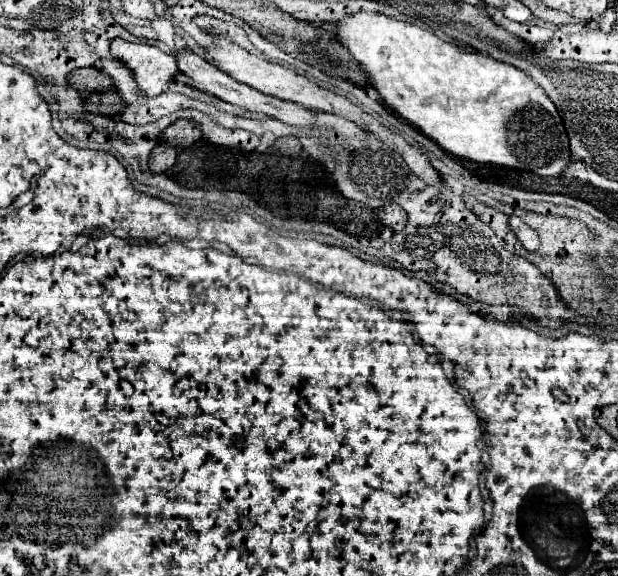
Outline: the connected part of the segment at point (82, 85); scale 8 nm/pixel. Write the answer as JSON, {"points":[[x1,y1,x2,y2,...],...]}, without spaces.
{"points":[[80,68,68,76,68,82,80,92,108,92,112,88,112,80,104,76,100,68]]}

